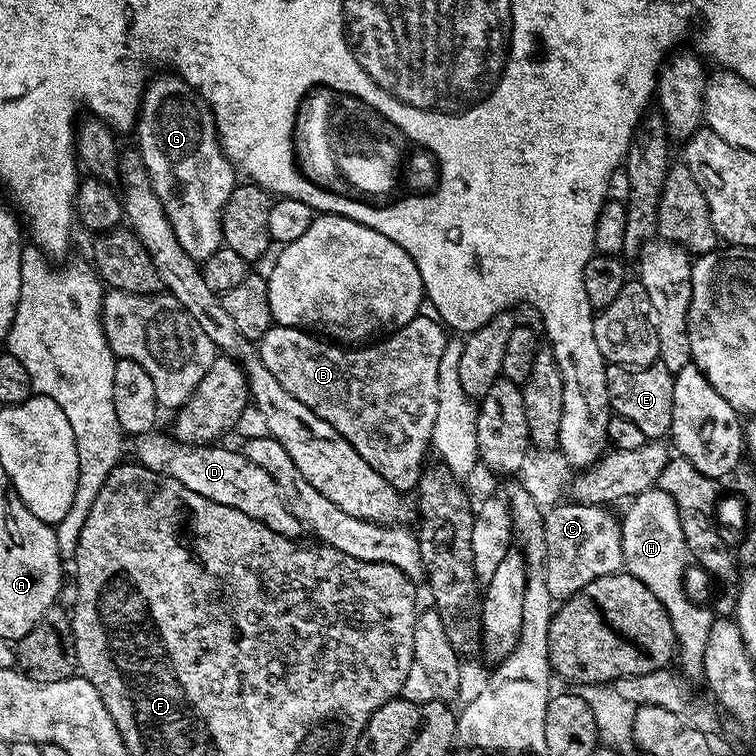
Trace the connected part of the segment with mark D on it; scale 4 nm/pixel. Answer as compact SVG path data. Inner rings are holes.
M145 434L135 441L135 459L143 468L182 482L186 490L194 490L194 494L202 494L202 498L222 502L222 506L234 506L234 510L242 510L242 514L262 522L278 534L299 537L299 532L302 532L300 520L294 518L288 505L278 495L276 483L266 474L266 470L262 470L262 466L246 459L243 451L231 452L228 448L216 448L220 446L182 444L171 435L156 435Z

